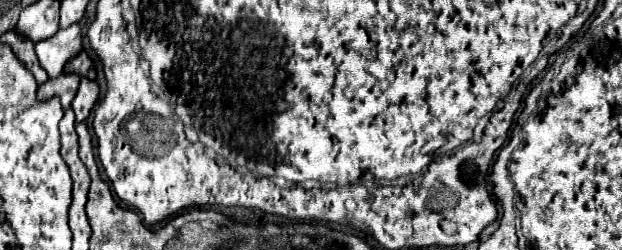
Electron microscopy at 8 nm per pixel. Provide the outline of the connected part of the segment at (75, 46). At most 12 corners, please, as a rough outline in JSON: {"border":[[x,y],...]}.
{"border":[[80,23],[36,43],[48,77],[82,51]]}

